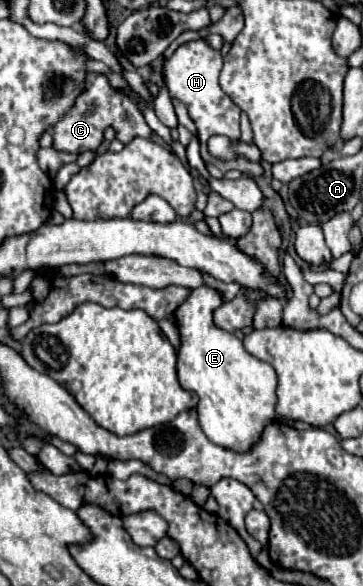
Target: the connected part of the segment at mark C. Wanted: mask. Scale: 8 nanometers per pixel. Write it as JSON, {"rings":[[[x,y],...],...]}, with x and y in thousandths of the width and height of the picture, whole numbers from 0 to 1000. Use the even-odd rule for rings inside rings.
{"rings":[[[264,128],[259,138],[209,166],[209,176],[193,189],[176,193],[176,200],[143,217],[149,244],[143,251],[154,258],[176,261],[231,261],[231,258],[264,258],[287,241],[287,224],[309,217],[320,224],[320,237],[342,247],[358,244],[369,234],[419,237],[424,224],[408,217],[397,193],[380,186],[380,176],[347,162],[314,152],[292,128]]]}

